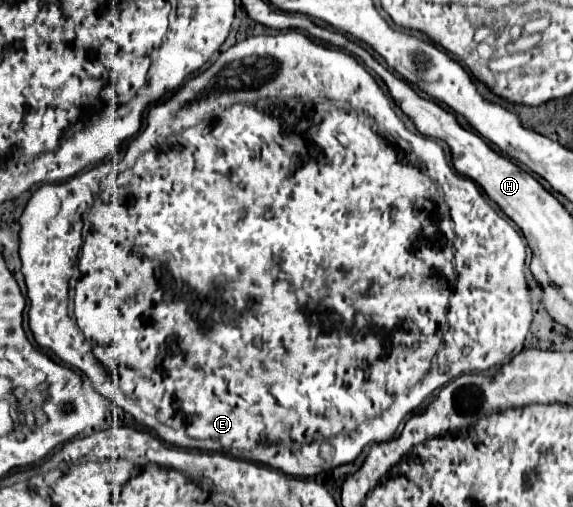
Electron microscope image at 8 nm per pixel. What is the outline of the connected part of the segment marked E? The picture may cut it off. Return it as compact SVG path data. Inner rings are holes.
M299 30L249 36L247 40L237 42L229 50L221 52L221 56L217 58L215 64L211 64L207 70L193 76L173 98L169 98L169 100L165 100L165 102L161 102L161 104L157 104L149 110L147 128L129 144L125 156L121 160L113 162L111 158L107 158L101 164L65 180L65 182L43 184L31 196L31 200L27 202L25 212L21 216L21 234L19 234L21 236L21 248L19 248L19 254L21 254L21 262L23 262L21 272L25 276L27 296L31 300L31 308L29 308L27 316L29 316L29 328L33 332L35 342L41 348L51 350L59 360L65 360L73 368L79 368L83 374L87 374L97 392L101 392L105 398L109 396L111 402L115 402L119 408L129 412L139 424L145 424L147 428L155 430L155 434L159 438L163 438L167 444L173 444L173 446L179 446L179 448L205 450L205 452L221 452L221 454L229 454L229 456L235 456L235 458L241 458L241 460L261 462L261 464L277 468L277 470L291 474L291 476L317 476L325 470L353 462L367 444L385 442L385 440L393 438L401 420L409 412L413 412L417 406L421 406L421 402L429 394L439 390L449 380L453 380L453 378L457 378L465 372L487 372L495 366L501 366L511 356L513 350L521 348L521 344L523 344L523 340L529 332L531 320L533 320L531 288L527 284L527 274L525 274L525 240L523 240L523 236L515 230L513 224L507 222L507 218L503 218L495 212L495 208L485 200L485 196L479 192L475 182L471 182L465 176L455 174L451 164L445 160L443 148L435 140L419 134L419 152L417 152L417 146L415 146L417 140L415 138L417 136L411 134L403 126L401 118L391 108L387 96L383 94L383 90L379 88L375 78L353 56L343 54L342 50L319 41L315 42ZM85 218L89 220L89 226L91 226L89 234L83 234ZM75 266L79 268L81 278L79 278L77 292L75 292L75 318L71 318L67 314L67 304L69 304L67 294L69 294L69 280L73 276ZM325 444L333 446L333 456L329 456L329 458L325 458L321 454L321 448Z

